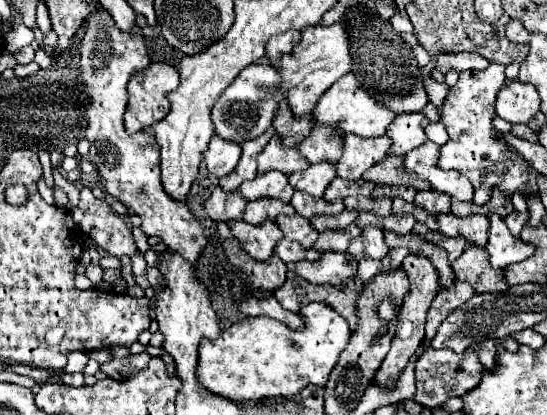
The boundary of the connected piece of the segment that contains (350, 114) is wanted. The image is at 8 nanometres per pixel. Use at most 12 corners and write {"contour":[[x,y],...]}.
{"contour":[[346,74],[318,100],[318,126],[384,136],[396,118]]}

